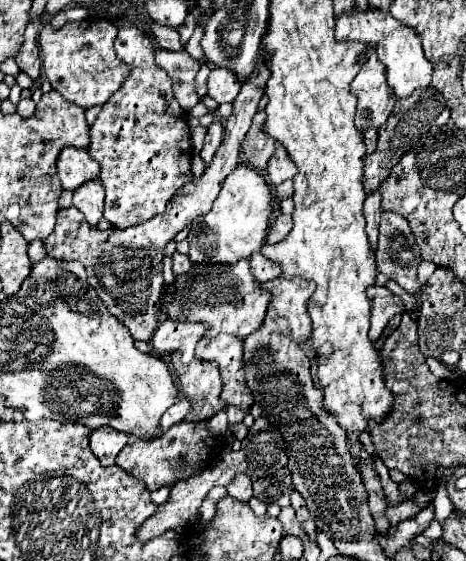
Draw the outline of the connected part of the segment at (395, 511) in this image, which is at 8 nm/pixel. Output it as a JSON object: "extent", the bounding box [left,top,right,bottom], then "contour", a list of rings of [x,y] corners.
{"extent":[387,500,425,526],"contour":[[[407,500],[407,502],[399,504],[399,506],[391,506],[391,504],[389,504],[387,518],[391,520],[391,526],[395,526],[397,522],[407,520],[407,518],[411,518],[411,516],[419,514],[423,508],[425,508],[425,506],[417,506],[417,504],[415,504],[415,502],[411,502],[411,500]]]}

